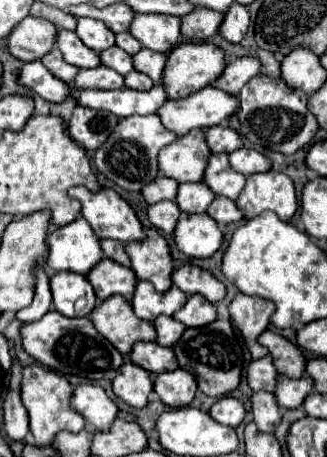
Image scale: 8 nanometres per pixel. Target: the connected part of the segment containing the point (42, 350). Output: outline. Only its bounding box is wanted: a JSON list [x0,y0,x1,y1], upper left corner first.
[21,311,123,381]

